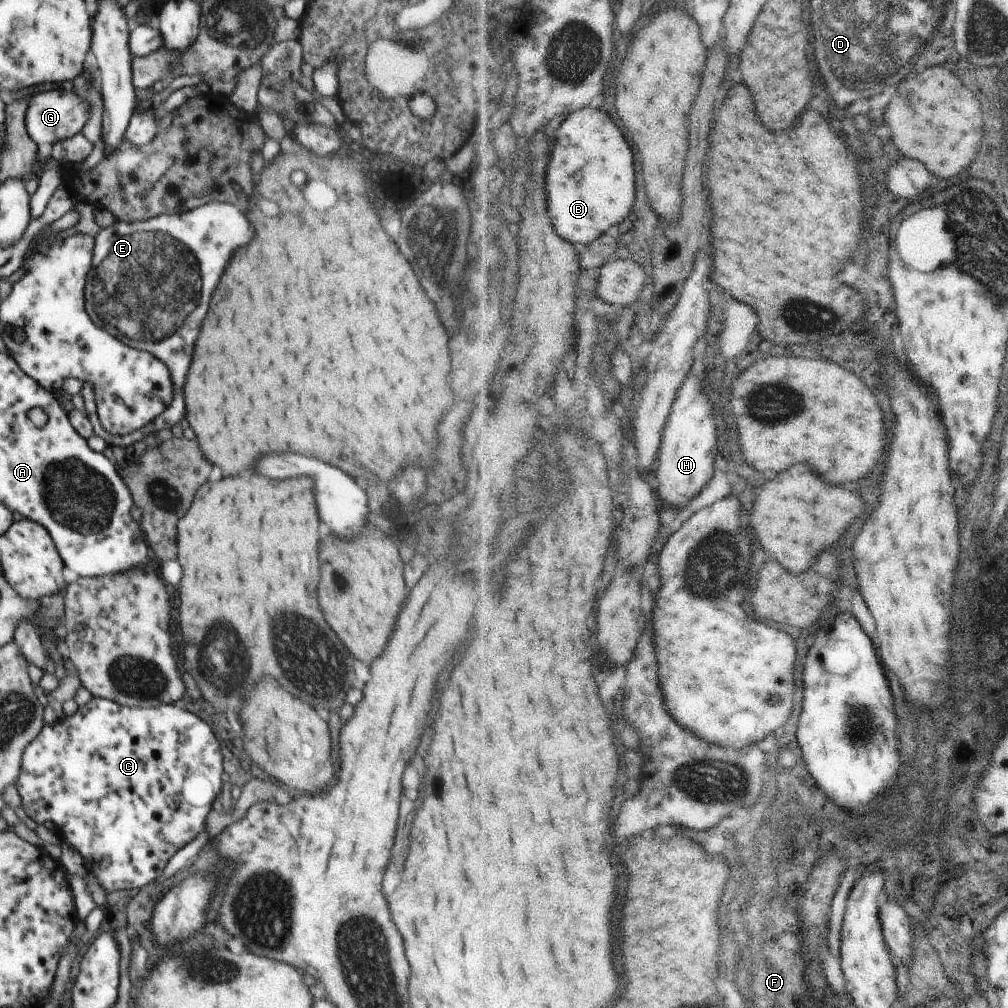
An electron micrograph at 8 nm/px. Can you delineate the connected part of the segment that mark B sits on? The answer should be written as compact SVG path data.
M587 106L568 116L558 128L554 144L547 172L550 214L558 234L570 242L579 242L588 246L606 234L610 228L628 220L634 205L639 204L636 200L638 186L634 170L634 150L628 144L624 132L612 120L612 116L594 106Z

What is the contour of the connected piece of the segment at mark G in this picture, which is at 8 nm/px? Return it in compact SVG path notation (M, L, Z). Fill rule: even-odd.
M58 88L32 96L25 114L25 125L30 138L38 147L44 144L52 146L54 143L80 133L88 119L89 102L72 91Z

